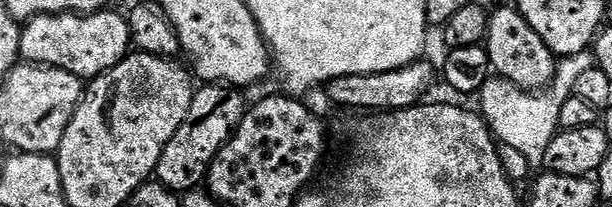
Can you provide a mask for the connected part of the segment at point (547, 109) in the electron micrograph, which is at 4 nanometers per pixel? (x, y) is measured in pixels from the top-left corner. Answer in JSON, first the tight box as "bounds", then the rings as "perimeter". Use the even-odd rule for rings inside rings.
{"bounds":[479,50,596,171],"perimeter":[[[591,50],[581,51],[578,54],[563,56],[557,65],[557,73],[553,81],[542,92],[521,90],[512,82],[499,76],[491,76],[479,91],[479,100],[482,99],[480,113],[486,120],[491,134],[505,147],[520,153],[525,161],[535,171],[543,168],[544,154],[551,145],[559,129],[560,112],[564,102],[573,95],[577,78],[596,65],[594,54]]]}

